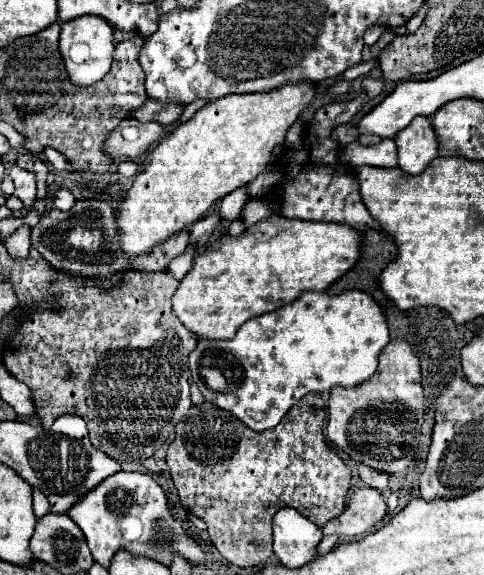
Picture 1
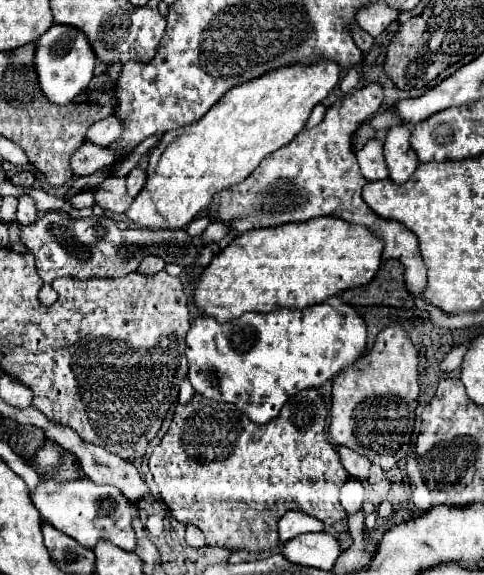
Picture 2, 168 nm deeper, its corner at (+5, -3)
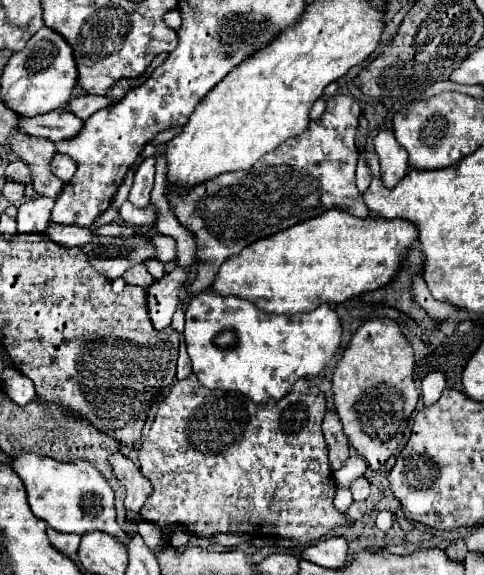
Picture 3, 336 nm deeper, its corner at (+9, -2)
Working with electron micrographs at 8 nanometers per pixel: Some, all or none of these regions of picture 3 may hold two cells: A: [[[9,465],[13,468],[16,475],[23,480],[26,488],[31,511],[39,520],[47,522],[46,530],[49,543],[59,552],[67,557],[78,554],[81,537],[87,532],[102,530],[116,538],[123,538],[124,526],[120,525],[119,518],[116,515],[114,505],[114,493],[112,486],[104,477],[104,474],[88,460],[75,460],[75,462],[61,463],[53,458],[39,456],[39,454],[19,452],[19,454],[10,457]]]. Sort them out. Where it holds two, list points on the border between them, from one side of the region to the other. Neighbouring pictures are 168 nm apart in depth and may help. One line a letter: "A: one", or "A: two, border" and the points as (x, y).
A: two, border (48, 527), (54, 527), (63, 532), (77, 533), (81, 536)

